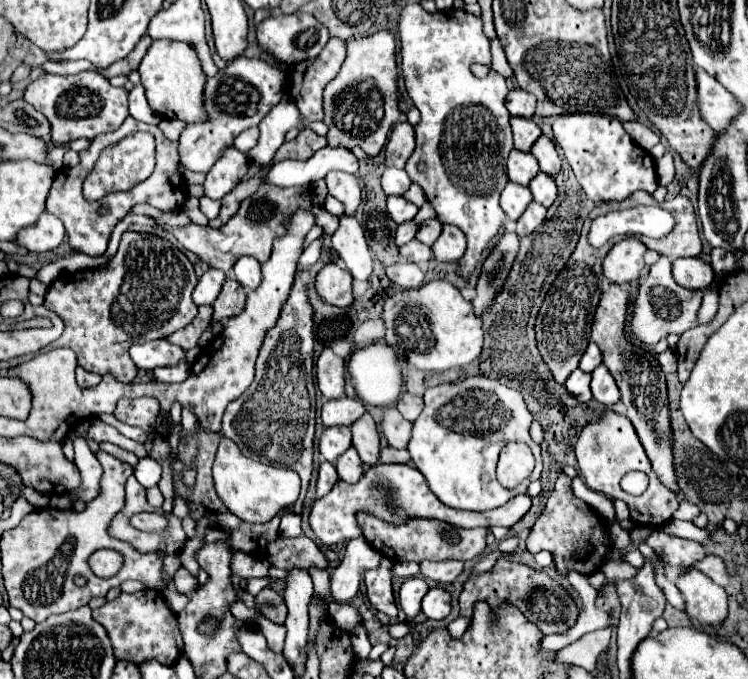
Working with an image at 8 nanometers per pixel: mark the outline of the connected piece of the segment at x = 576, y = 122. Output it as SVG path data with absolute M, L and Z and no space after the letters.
M564 114L556 118L552 130L576 174L576 180L590 200L622 202L636 190L654 192L658 188L654 158L628 136L618 118L600 114Z

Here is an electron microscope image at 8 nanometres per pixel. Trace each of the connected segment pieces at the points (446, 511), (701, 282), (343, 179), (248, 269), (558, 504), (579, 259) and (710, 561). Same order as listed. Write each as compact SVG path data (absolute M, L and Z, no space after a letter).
M378 464L374 468L370 468L360 482L356 484L346 484L342 480L338 480L338 484L334 484L332 492L320 500L314 502L312 506L312 514L310 514L310 526L314 530L314 534L326 544L332 546L336 542L348 542L352 538L362 536L358 524L354 522L354 514L356 512L370 512L372 516L382 516L382 520L390 522L390 524L404 524L408 518L420 516L420 518L436 518L460 528L476 528L476 526L514 526L528 510L530 510L532 502L530 496L516 496L514 500L510 500L508 504L494 508L494 510L486 510L486 512L462 512L456 508L450 508L446 504L442 504L434 492L430 492L426 478L412 466L404 466L404 464Z
M702 258L674 260L674 280L688 290L706 290L714 280L714 270Z
M330 172L326 174L326 184L328 184L328 194L344 204L344 214L352 216L362 200L358 178L346 172Z
M240 256L234 264L234 276L236 280L246 288L246 290L254 290L260 280L262 280L262 274L260 274L260 262L256 262L254 258L250 256Z
M560 474L544 512L540 514L526 539L526 548L532 554L543 549L550 550L554 556L554 568L560 576L566 576L572 570L590 576L600 570L612 550L606 524L608 522L602 520L586 502L572 494L572 480L566 474Z
M604 204L604 206L596 206L584 226L584 232L580 236L578 248L574 250L574 256L570 256L570 264L566 264L566 268L558 274L558 280L552 284L540 312L536 318L536 340L538 340L538 350L542 352L544 362L548 364L548 368L554 374L554 380L558 384L564 384L566 378L570 376L572 370L578 368L578 362L586 350L586 344L590 340L590 326L594 320L594 308L598 308L598 300L600 300L600 286L604 280L602 274L602 260L608 254L608 250L612 246L602 246L602 248L594 248L588 242L588 228L590 222L594 220L594 216L602 216L606 214L606 210L616 210L618 204Z
M706 556L704 560L692 564L688 568L684 568L680 574L688 572L688 570L700 570L702 574L706 574L710 580L714 580L718 586L726 586L728 584L728 572L724 562L718 556Z

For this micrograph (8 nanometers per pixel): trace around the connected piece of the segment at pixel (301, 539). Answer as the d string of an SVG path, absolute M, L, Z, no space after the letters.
M280 536L278 540L268 544L268 556L270 556L270 564L276 568L284 568L284 570L292 570L292 568L300 568L300 570L310 570L312 566L316 568L324 568L328 570L328 560L322 554L322 550L314 544L312 538L308 536L298 536L298 538L284 538Z

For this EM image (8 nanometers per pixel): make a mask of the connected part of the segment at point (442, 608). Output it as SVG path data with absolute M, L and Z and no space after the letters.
M434 586L428 590L428 594L422 600L422 612L430 620L442 620L450 614L452 610L452 596L448 590Z

